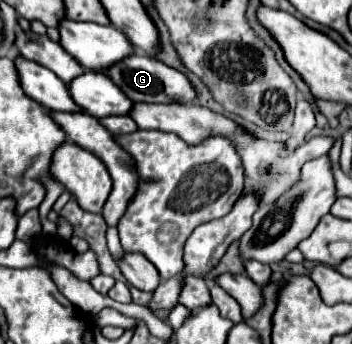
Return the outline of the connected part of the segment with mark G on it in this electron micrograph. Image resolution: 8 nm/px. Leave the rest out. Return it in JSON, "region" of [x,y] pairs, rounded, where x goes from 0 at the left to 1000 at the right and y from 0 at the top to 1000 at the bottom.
{"region":[[[372,160],[355,166],[344,177],[332,177],[327,189],[304,195],[287,206],[293,218],[315,224],[315,235],[327,235],[327,247],[338,247],[338,259],[372,288],[372,294],[406,294],[406,299],[526,299],[543,305],[554,294],[554,259],[537,241],[537,230],[491,201],[474,195],[469,183],[418,166],[418,160]]]}

